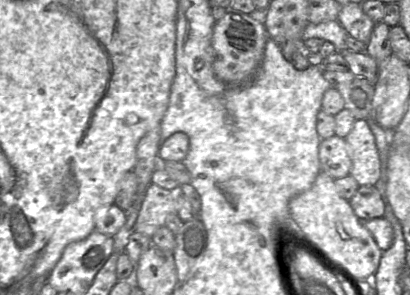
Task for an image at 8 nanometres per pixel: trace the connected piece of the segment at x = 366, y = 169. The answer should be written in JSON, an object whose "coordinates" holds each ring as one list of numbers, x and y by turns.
{"coordinates":[[367,120,355,121,351,131,344,138,351,153,352,176,360,186,375,186,381,177,381,161]]}

